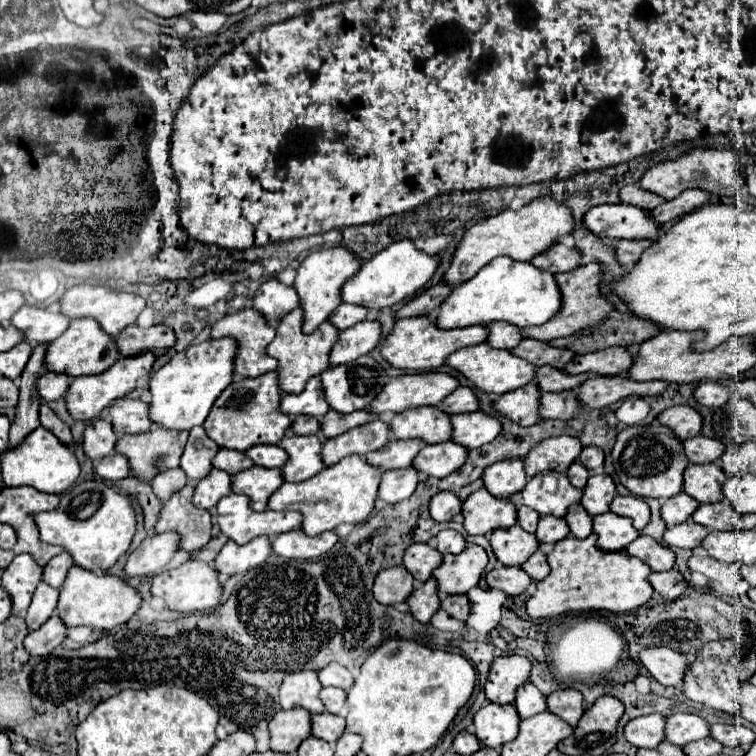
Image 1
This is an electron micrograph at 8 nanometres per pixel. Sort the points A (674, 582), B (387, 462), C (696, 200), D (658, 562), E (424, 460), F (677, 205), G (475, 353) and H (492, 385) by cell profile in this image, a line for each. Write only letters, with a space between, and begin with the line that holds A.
A
B
C F
D
E
G H

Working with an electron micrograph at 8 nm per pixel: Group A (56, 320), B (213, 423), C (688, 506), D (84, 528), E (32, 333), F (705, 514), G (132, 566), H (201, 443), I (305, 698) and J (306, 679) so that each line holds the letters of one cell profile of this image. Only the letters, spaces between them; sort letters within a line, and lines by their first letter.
A E
B
C
D
F
G
H
I J

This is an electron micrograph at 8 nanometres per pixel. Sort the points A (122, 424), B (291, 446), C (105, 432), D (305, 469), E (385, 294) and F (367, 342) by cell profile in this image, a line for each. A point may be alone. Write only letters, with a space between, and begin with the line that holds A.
A
B D
C
E
F

